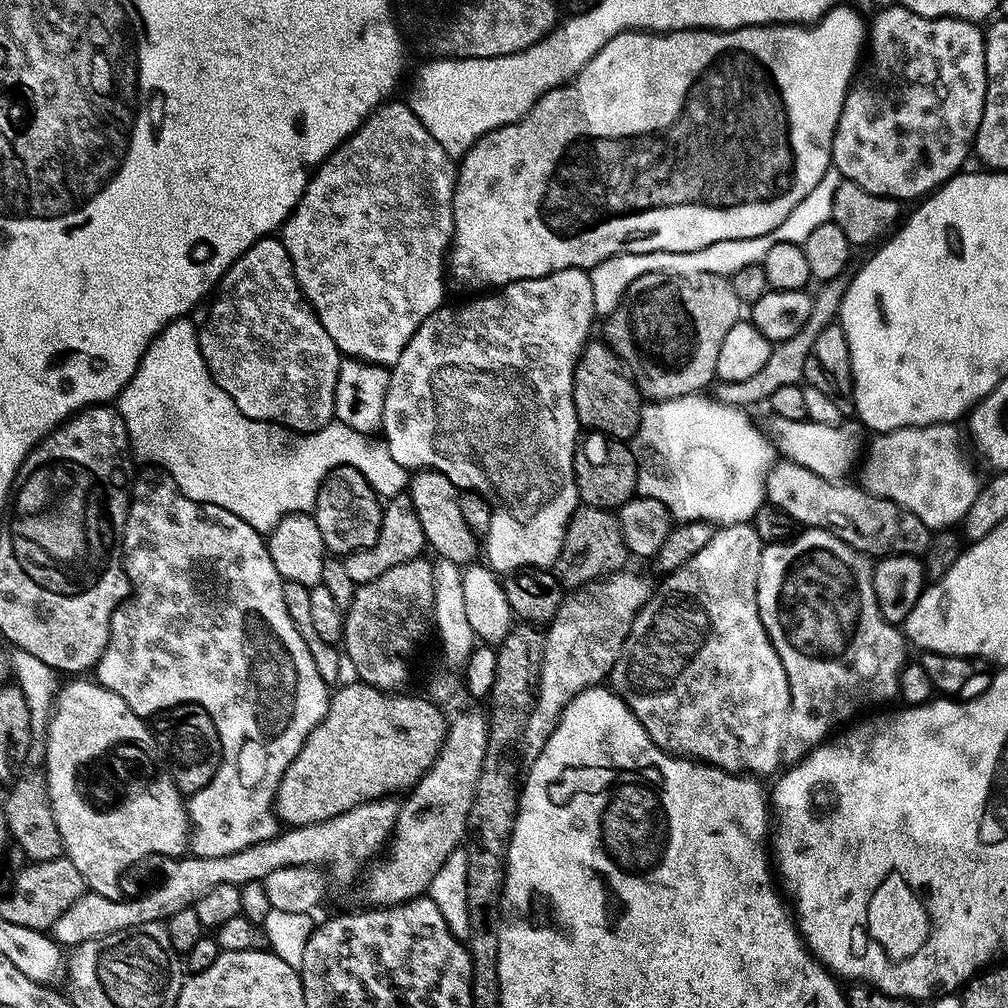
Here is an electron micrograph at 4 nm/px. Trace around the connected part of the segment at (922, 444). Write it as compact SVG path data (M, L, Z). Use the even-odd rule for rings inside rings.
M951 423L922 425L920 428L895 428L892 432L882 432L875 437L876 441L867 445L859 465L859 483L864 491L878 498L886 498L922 518L922 522L933 530L951 529L964 519L966 510L970 510L974 498L978 498L982 479L972 469L964 448L960 445L960 436Z

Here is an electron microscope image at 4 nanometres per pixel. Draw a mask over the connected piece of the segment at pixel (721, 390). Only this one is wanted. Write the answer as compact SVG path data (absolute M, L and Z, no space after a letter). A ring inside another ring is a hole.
M847 275L825 281L819 287L821 289L813 295L810 316L806 320L806 325L802 326L802 330L798 330L798 334L794 334L794 338L775 345L770 358L766 358L766 366L762 366L762 370L758 370L758 374L745 378L743 382L717 383L716 392L714 392L715 399L722 404L729 404L732 408L747 409L748 404L760 404L763 400L764 403L771 401L774 390L780 389L781 386L800 384L804 380L806 354L810 354L810 346L814 346L814 338L818 338L818 334L822 334L822 330L837 319L841 300L848 288L848 281Z

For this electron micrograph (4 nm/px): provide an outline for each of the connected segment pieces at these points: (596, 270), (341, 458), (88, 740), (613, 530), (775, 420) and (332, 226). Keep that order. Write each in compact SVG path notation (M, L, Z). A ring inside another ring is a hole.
M826 178L790 210L790 218L782 222L770 234L762 234L758 238L746 238L745 240L723 240L714 242L714 246L706 246L702 250L693 252L651 252L650 254L626 254L621 256L611 256L595 264L588 272L588 281L594 294L594 310L596 316L607 318L614 309L620 305L624 292L638 278L642 278L651 272L664 272L667 276L689 276L690 274L714 274L715 276L727 276L731 278L736 271L751 264L759 264L766 258L766 250L778 242L790 242L791 244L803 245L806 238L810 238L813 230L818 230L818 226L829 223L834 210L834 190L838 190L840 180Z
M188 318L172 320L152 339L151 346L144 351L144 356L140 360L138 370L130 378L130 382L126 387L120 391L118 397L118 411L122 422L126 422L126 430L132 443L131 449L133 453L137 457L141 456L148 463L145 465L155 466L157 469L163 470L167 475L171 476L172 481L180 487L180 492L186 494L186 498L196 500L200 504L222 506L222 510L230 510L230 514L238 514L238 518L242 518L250 526L254 526L254 530L258 530L261 534L267 534L280 521L285 520L286 517L292 516L296 512L311 513L315 509L318 490L322 486L322 482L338 466L354 466L354 470L358 470L362 474L362 478L366 478L366 482L370 482L370 486L376 491L377 496L381 498L399 496L407 489L410 479L409 469L398 466L398 462L394 462L394 454L390 454L388 445L384 443L383 439L377 438L375 435L364 435L358 430L351 429L350 426L339 422L327 424L326 427L320 428L316 432L301 434L298 432L289 432L288 429L280 427L279 424L269 424L266 420L246 418L246 414L242 414L242 410L238 410L238 406L234 406L230 394L226 394L226 390L222 390L214 382L214 378L210 374L210 370L200 353L200 333L197 325L195 323L192 325L190 321L191 319Z
M73 680L54 698L45 780L66 857L76 866L89 891L110 897L117 891L122 872L146 854L178 858L185 853L190 840L187 807L171 777L146 785L131 783L128 798L110 810L98 810L86 800L80 788L80 772L92 760L101 759L120 744L148 744L154 737L147 721L131 710L124 698L94 680Z
M580 506L564 528L562 550L556 559L554 571L565 589L571 590L609 576L611 572L621 571L627 565L624 564L627 560L630 560L630 553L622 538L617 513L606 508Z
M769 415L766 435L777 453L785 460L792 460L806 470L812 470L827 480L843 481L848 471L857 467L866 448L865 425L859 419L848 418L838 424L822 424L813 420L787 420L781 416Z
M385 102L369 112L364 123L356 129L356 133L333 150L323 164L311 173L306 190L296 203L296 209L288 215L282 225L282 239L286 246L286 254L290 254L294 278L302 290L304 299L312 307L312 313L322 324L322 330L326 330L326 334L334 338L334 346L338 346L338 350L345 357L383 366L391 366L398 362L402 350L406 350L410 338L414 338L418 326L426 322L426 318L430 318L430 314L434 314L445 303L446 257L452 242L452 191L456 188L458 171L457 161L448 155L448 151L437 142L434 134L430 134L430 130L422 126L409 104L392 103Z

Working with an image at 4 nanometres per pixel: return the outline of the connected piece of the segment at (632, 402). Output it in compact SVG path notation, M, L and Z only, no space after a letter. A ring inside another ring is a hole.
M600 338L589 339L576 359L574 386L572 387L574 410L584 430L613 436L615 440L631 441L640 429L642 397L636 383L622 367L607 343Z

